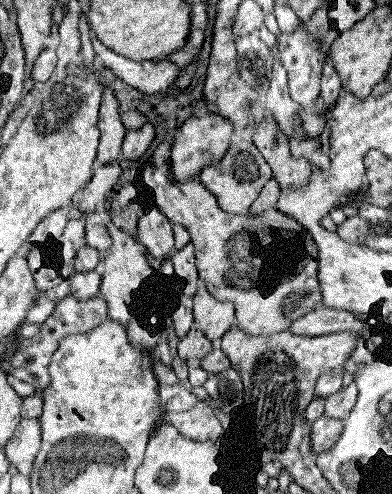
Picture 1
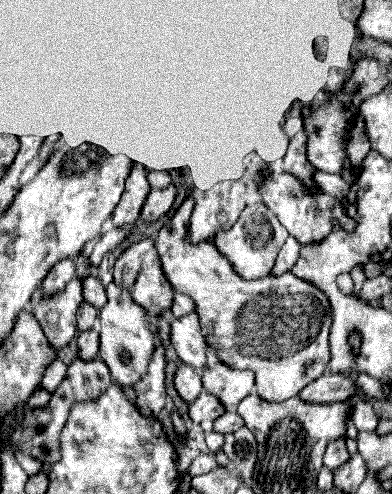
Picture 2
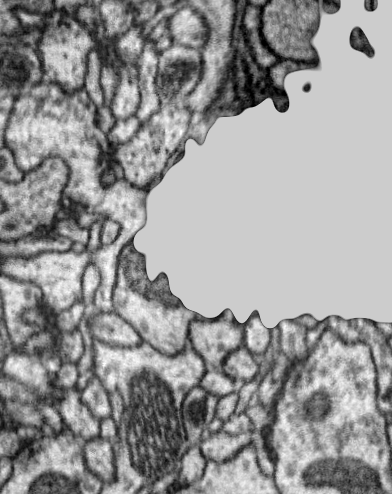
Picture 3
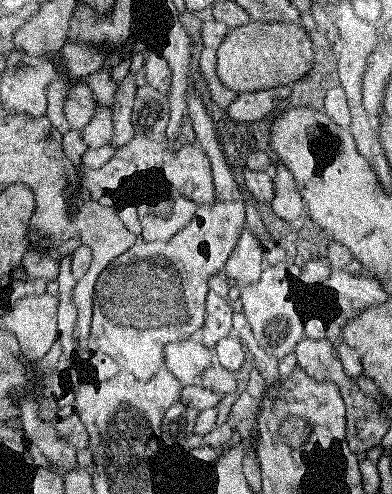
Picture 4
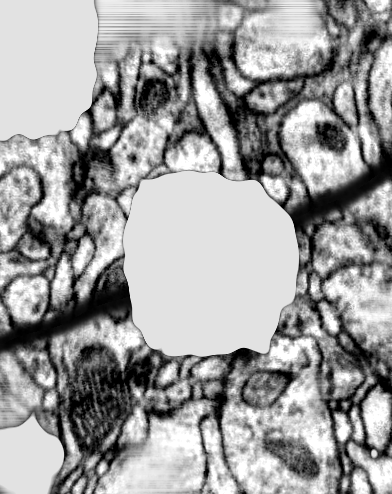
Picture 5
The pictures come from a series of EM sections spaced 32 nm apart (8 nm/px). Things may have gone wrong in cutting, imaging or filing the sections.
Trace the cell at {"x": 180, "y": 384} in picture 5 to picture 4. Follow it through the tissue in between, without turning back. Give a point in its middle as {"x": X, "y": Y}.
{"x": 220, "y": 435}

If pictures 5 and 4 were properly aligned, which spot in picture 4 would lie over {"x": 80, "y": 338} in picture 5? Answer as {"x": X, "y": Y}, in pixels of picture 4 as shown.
{"x": 112, "y": 402}

